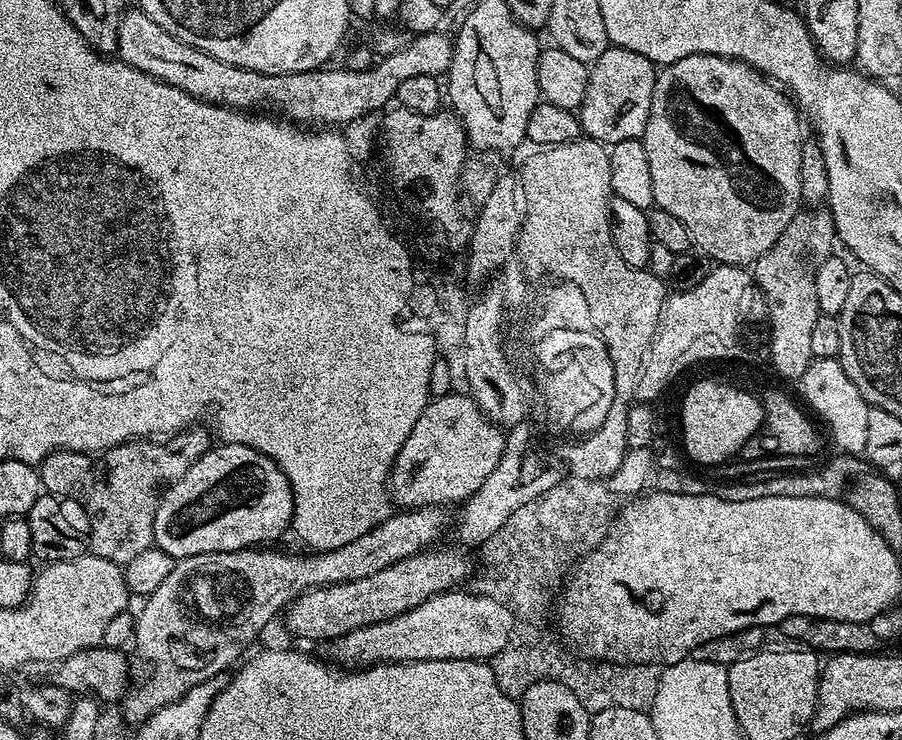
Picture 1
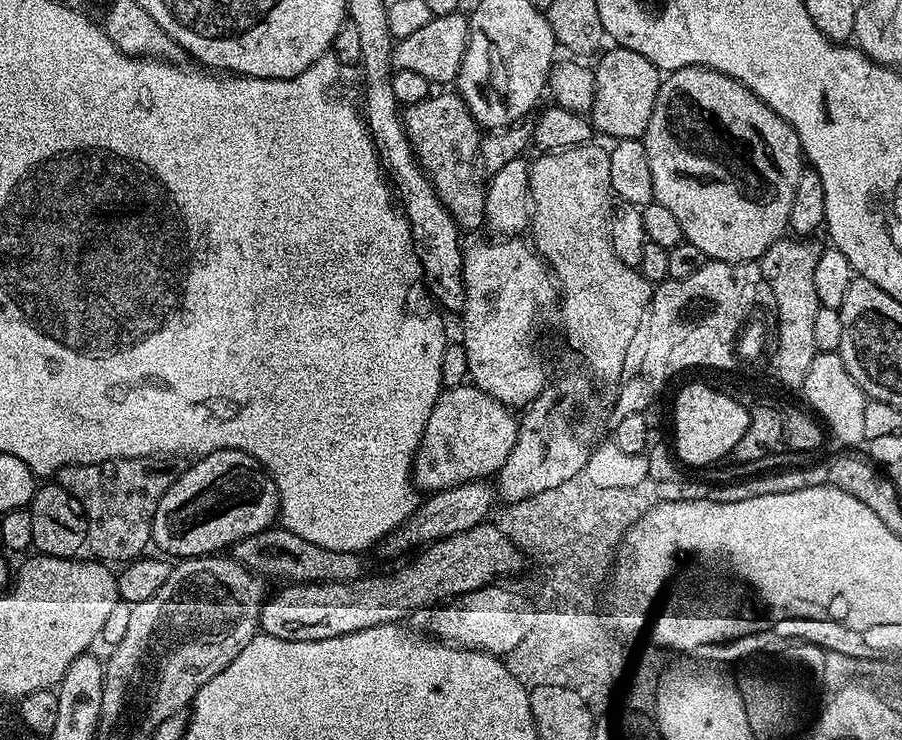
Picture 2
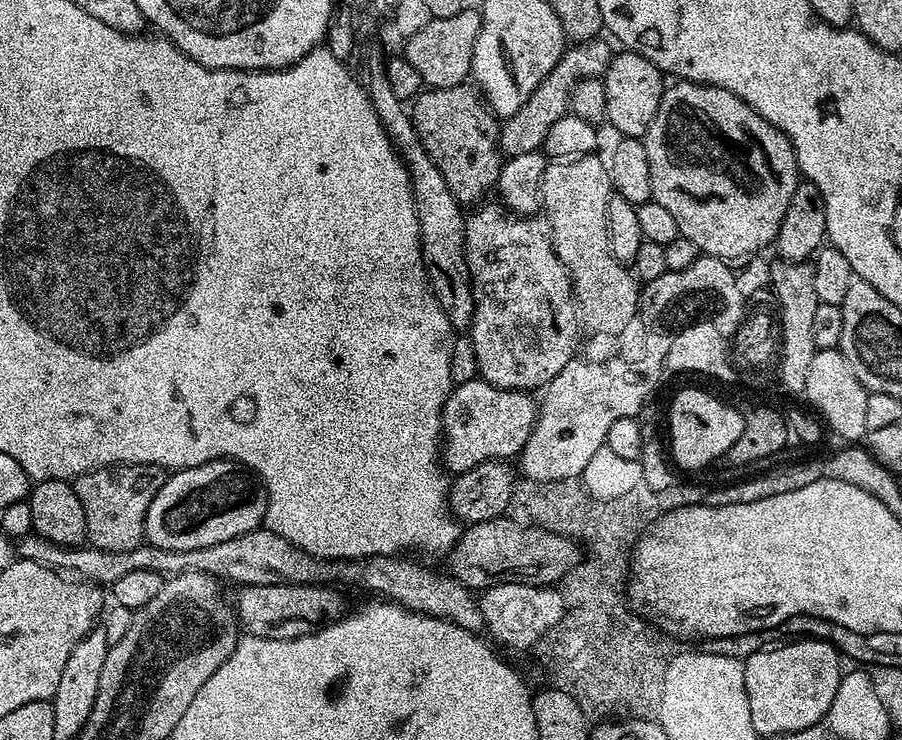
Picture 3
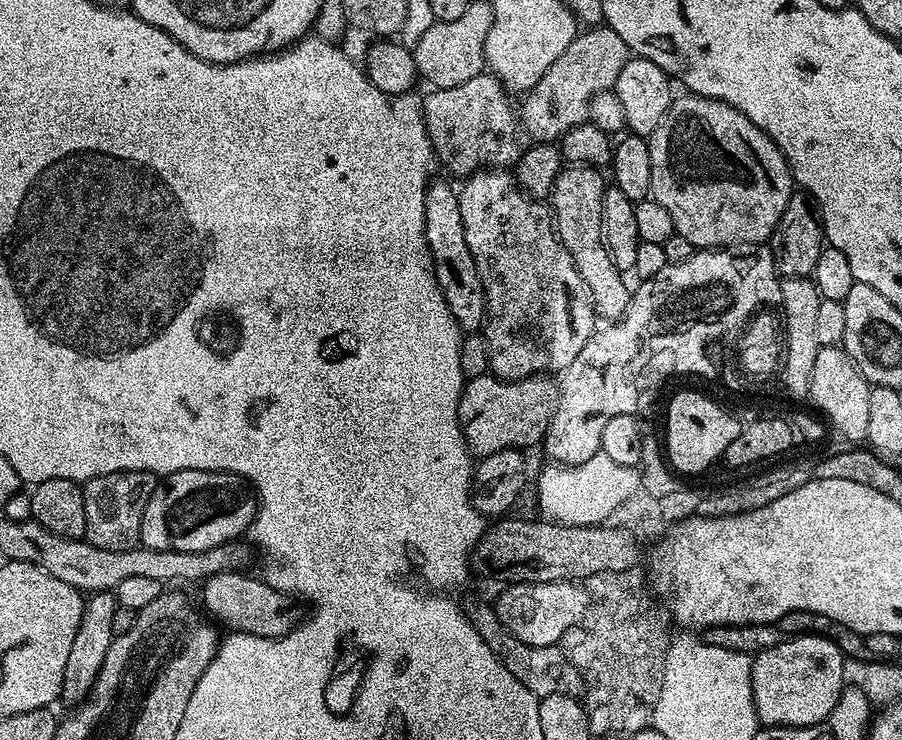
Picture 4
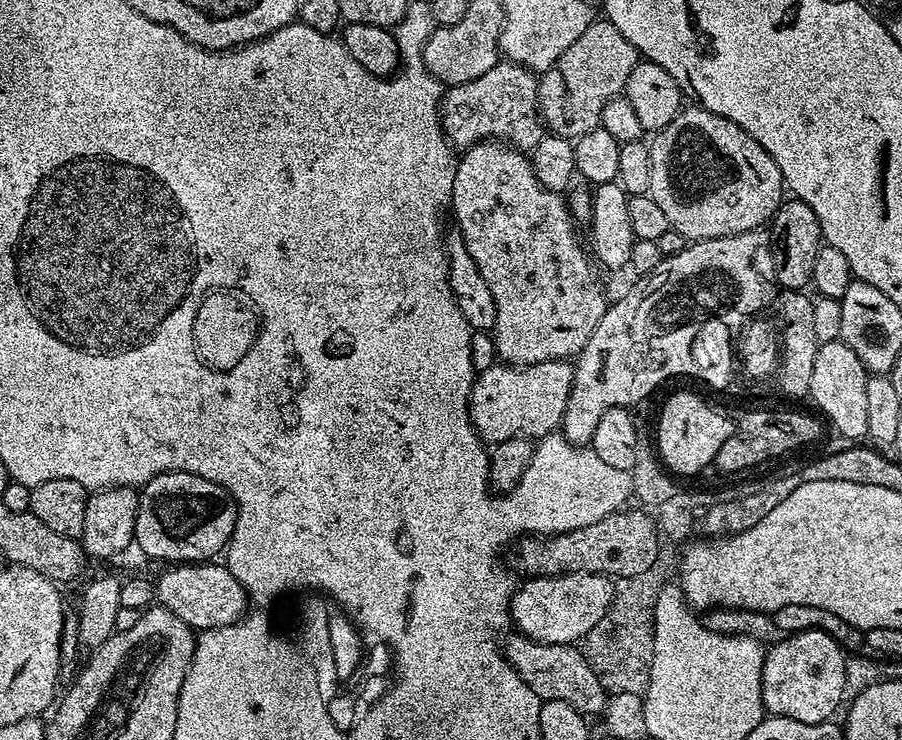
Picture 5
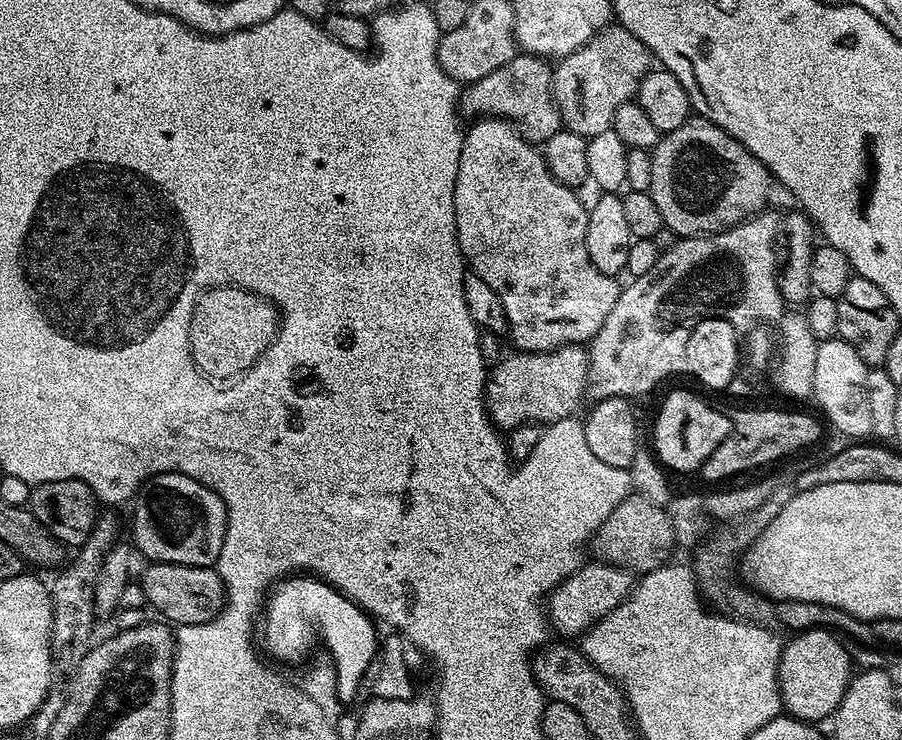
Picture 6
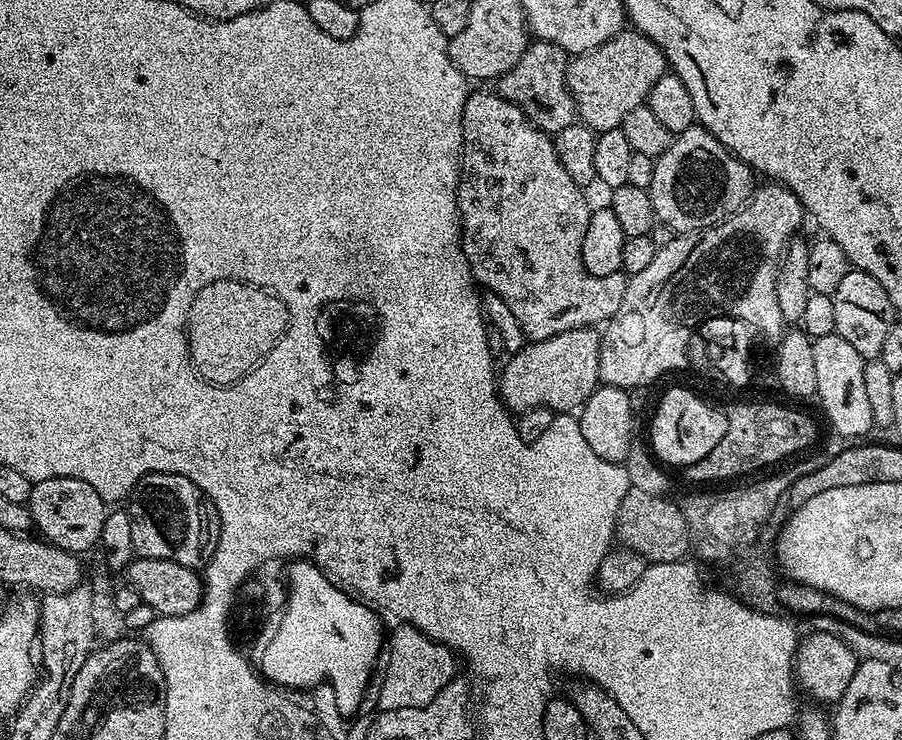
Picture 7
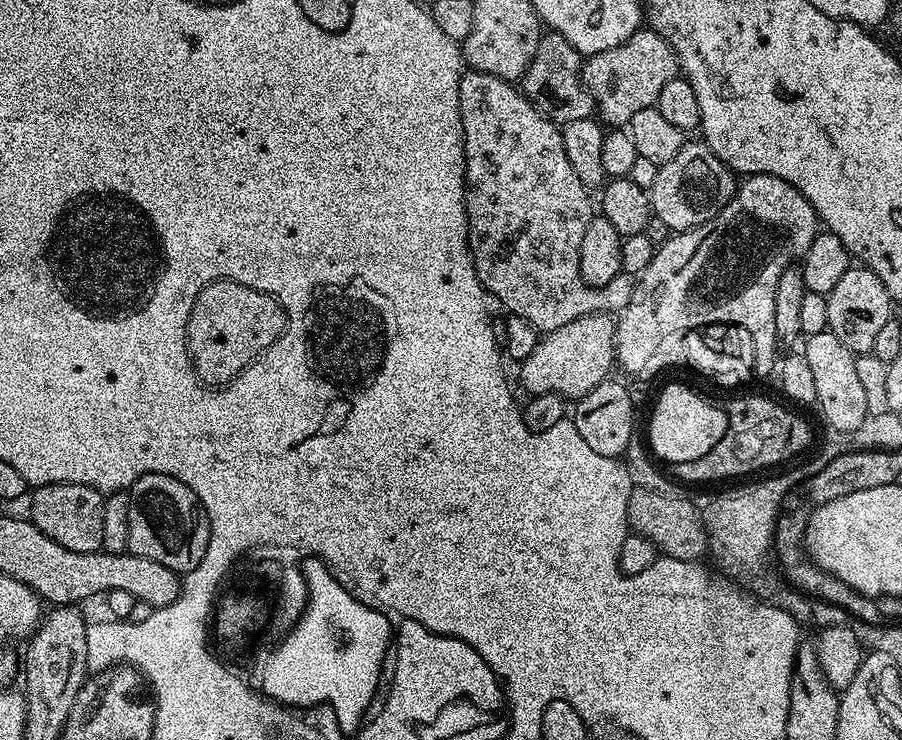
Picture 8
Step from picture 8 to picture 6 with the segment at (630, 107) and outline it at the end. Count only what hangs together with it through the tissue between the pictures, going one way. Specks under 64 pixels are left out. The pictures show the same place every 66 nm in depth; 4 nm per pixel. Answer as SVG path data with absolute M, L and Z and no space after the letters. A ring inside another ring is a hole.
M609 26L602 29L597 36L592 36L586 46L571 52L569 56L561 56L555 61L552 70L552 97L560 111L560 123L565 129L582 137L602 134L602 130L610 130L616 117L618 106L629 103L640 89L642 78L653 71L654 57L634 34L625 28Z

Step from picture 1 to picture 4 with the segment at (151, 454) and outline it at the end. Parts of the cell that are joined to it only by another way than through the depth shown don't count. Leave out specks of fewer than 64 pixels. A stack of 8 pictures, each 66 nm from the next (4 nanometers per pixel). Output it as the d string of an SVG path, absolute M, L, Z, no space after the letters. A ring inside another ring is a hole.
M115 472L83 481L86 530L83 539L102 550L130 550L140 544L142 514L154 494L158 477L154 472Z

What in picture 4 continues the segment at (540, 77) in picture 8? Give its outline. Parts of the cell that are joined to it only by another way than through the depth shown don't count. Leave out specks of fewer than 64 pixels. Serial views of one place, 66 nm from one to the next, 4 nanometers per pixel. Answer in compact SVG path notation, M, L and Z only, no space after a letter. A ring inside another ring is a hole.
M481 74L470 78L470 82L462 82L462 86L437 88L429 93L429 96L425 95L422 100L424 125L428 131L428 137L432 140L432 146L436 150L439 163L443 167L445 164L454 175L460 176L459 178L467 178L473 172L485 168L511 169L520 160L522 125L514 104L512 108L513 97L508 89L500 83L497 76Z

